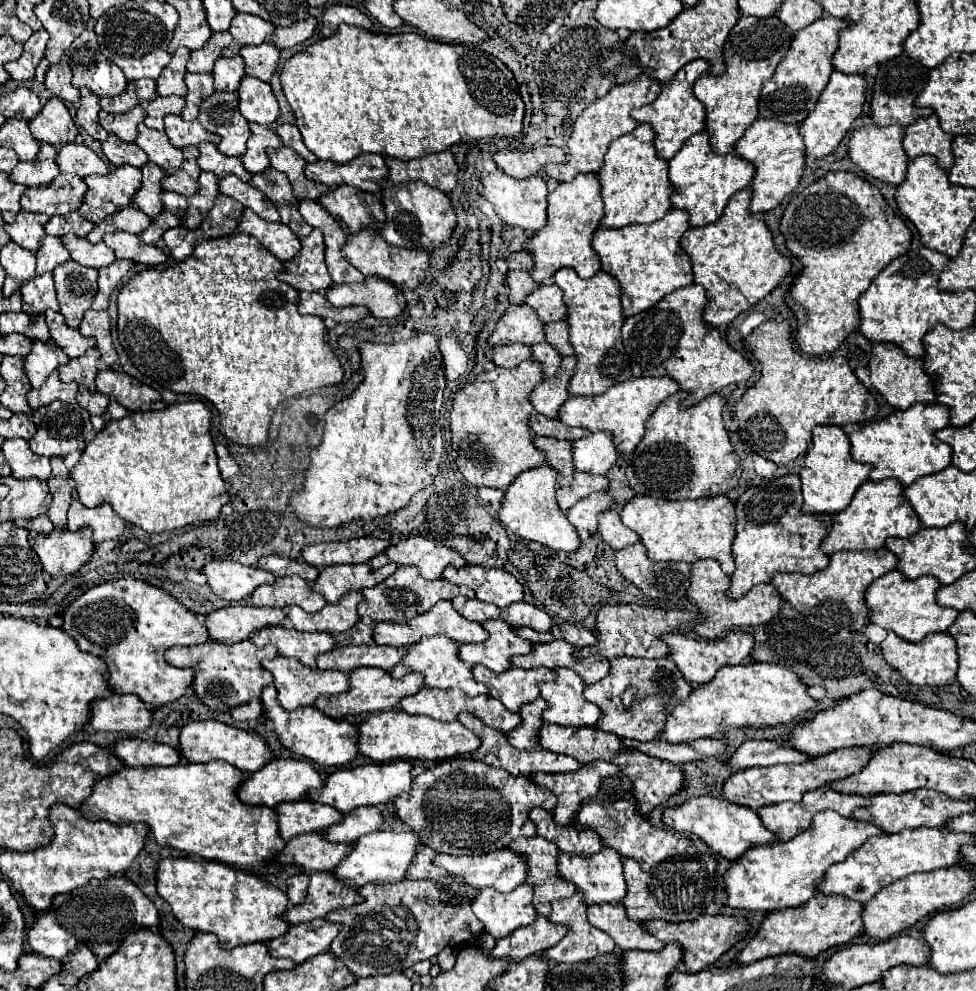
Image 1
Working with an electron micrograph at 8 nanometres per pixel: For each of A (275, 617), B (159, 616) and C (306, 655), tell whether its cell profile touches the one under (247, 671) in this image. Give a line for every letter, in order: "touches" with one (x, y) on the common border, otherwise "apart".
A: touches (228, 643)
B: touches (183, 666)
C: touches (264, 646)

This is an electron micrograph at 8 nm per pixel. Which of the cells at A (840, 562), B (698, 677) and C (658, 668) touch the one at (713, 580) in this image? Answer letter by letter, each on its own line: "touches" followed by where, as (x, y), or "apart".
A: touches (777, 592)
B: touches (717, 638)
C: apart

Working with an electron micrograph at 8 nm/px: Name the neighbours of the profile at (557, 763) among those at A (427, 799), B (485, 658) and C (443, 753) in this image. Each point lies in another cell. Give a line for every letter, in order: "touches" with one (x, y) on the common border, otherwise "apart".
A: touches (500, 767)
B: apart
C: touches (473, 733)

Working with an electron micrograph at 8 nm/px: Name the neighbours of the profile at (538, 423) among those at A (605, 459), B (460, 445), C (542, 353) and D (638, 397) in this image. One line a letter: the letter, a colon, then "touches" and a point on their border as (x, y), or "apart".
A: touches (580, 437)
B: touches (529, 424)
C: apart
D: touches (572, 425)

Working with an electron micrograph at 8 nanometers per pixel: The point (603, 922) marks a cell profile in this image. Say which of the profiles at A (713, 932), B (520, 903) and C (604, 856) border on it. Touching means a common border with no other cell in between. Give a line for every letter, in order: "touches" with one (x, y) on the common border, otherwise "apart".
A: touches (652, 934)
B: apart
C: touches (605, 902)

